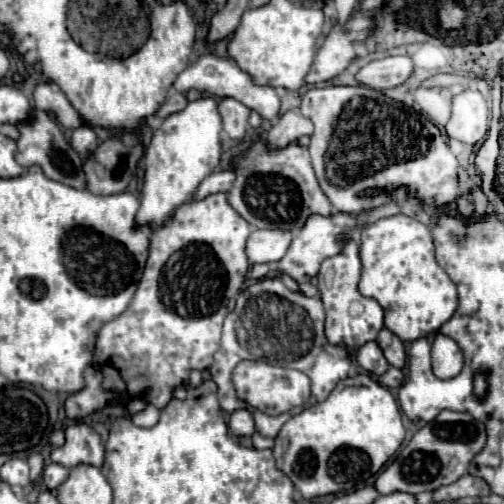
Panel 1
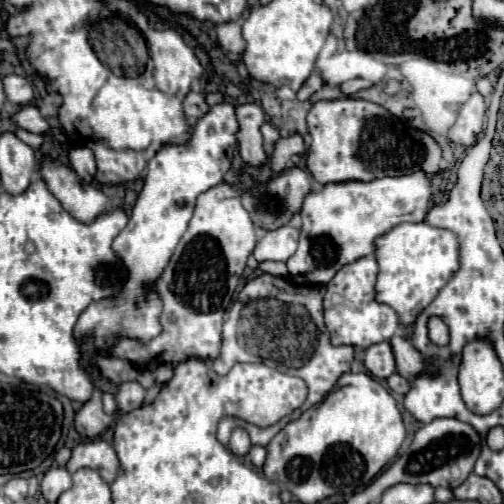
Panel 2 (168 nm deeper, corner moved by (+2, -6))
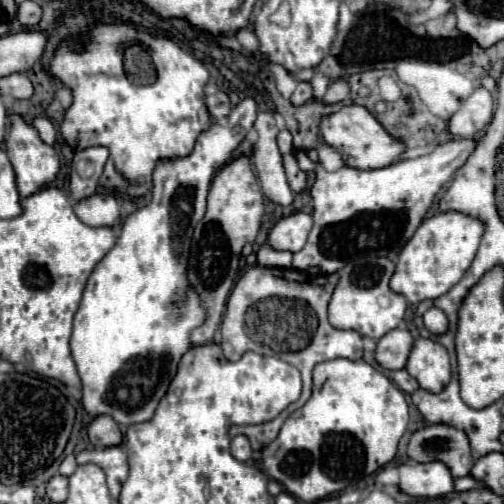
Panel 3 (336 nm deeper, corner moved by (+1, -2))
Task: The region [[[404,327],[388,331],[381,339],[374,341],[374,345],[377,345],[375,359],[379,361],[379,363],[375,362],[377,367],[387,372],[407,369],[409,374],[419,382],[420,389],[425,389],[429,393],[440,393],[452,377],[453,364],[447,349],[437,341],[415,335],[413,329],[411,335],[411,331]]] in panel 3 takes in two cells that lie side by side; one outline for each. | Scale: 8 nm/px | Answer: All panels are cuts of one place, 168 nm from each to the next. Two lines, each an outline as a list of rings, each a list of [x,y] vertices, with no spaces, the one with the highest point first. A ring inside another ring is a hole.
[[[404,327],[388,331],[381,339],[374,341],[374,345],[377,345],[375,359],[379,361],[375,363],[384,371],[404,369],[407,366],[416,335],[413,329],[411,335],[411,331]]]
[[[416,335],[404,369],[417,379],[420,389],[440,393],[449,384],[452,366],[450,355],[441,343]]]

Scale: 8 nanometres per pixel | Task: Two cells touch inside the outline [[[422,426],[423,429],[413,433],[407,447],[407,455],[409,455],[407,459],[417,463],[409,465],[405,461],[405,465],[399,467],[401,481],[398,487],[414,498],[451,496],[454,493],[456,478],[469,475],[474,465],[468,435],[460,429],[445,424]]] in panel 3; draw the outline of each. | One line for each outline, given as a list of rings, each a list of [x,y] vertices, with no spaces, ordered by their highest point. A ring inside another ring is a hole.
[[[445,424],[422,426],[423,429],[415,431],[409,441],[407,459],[417,463],[445,463],[454,478],[469,475],[474,459],[468,435]]]
[[[442,462],[415,463],[399,467],[400,490],[416,498],[437,498],[451,496],[454,493],[456,478],[449,467]]]

